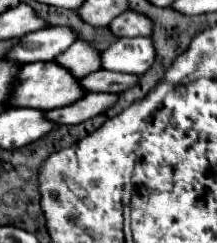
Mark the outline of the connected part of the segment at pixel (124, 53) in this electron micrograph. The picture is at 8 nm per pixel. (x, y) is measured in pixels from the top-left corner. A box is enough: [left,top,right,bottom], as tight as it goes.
[101,37,155,75]

